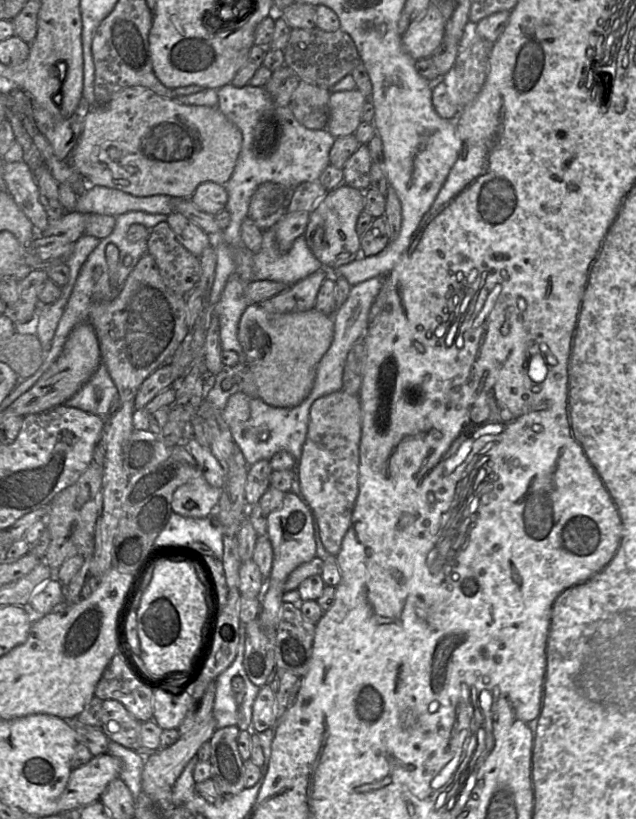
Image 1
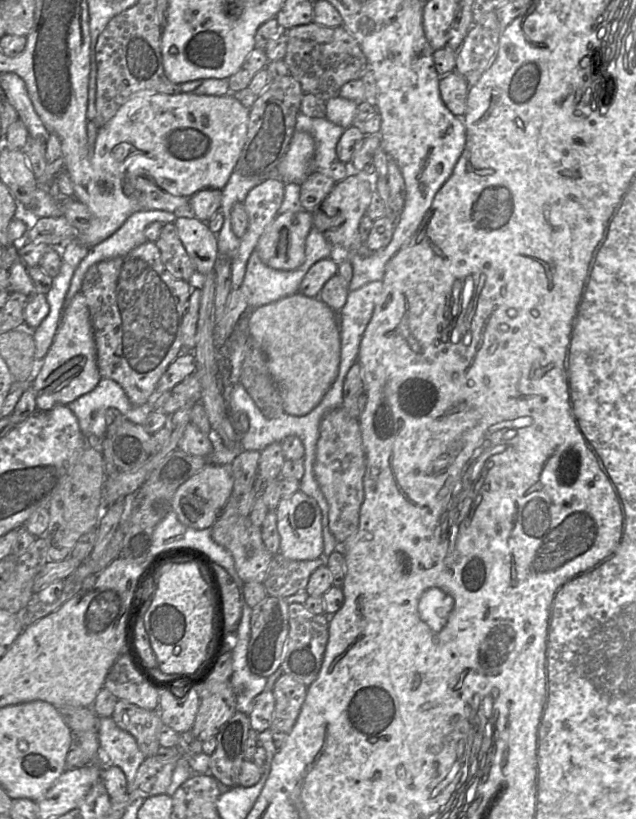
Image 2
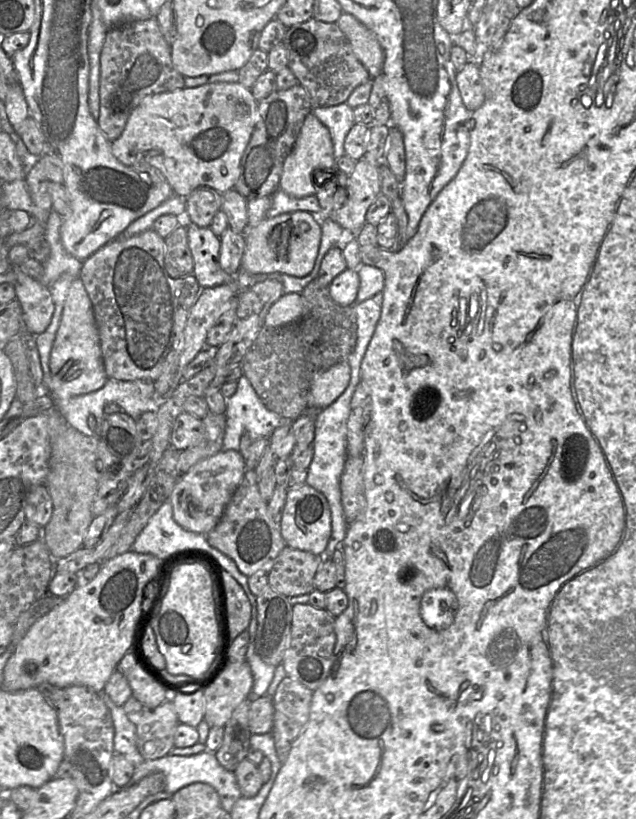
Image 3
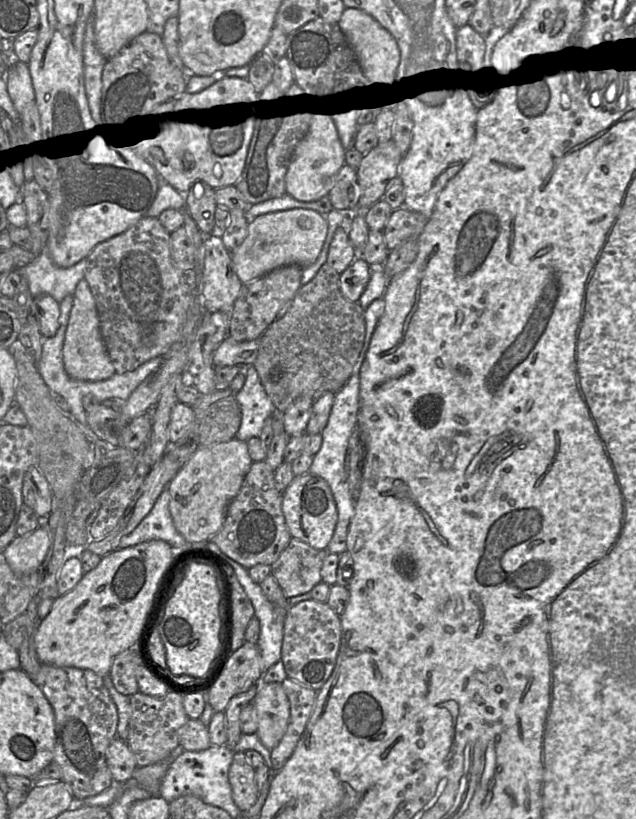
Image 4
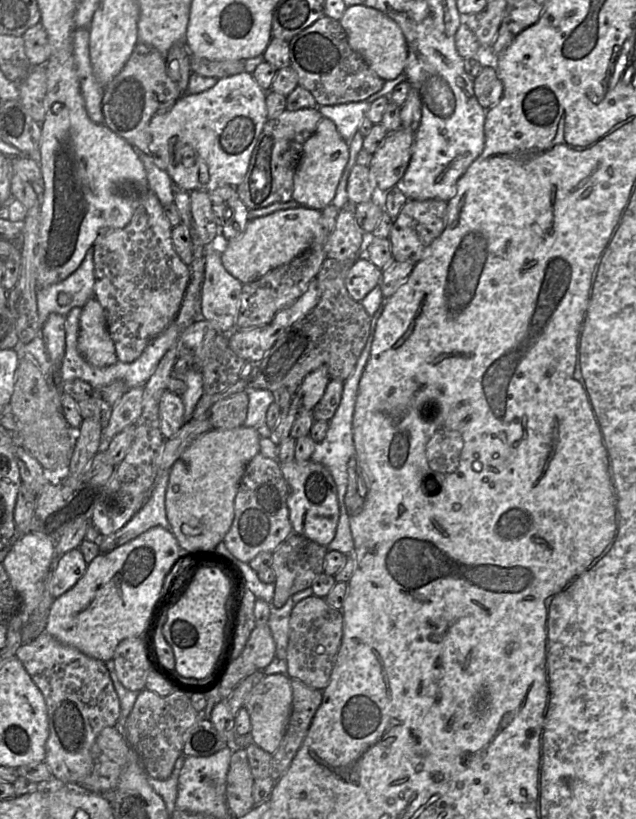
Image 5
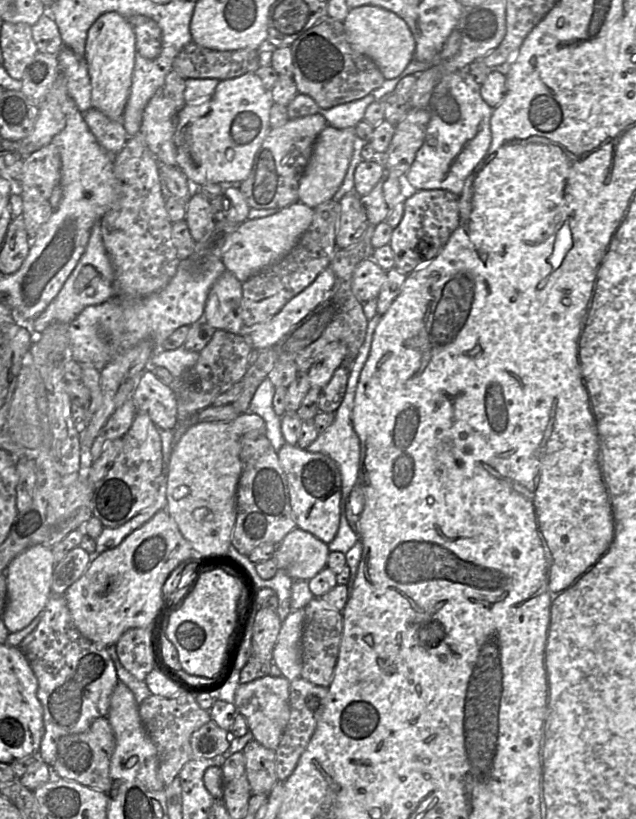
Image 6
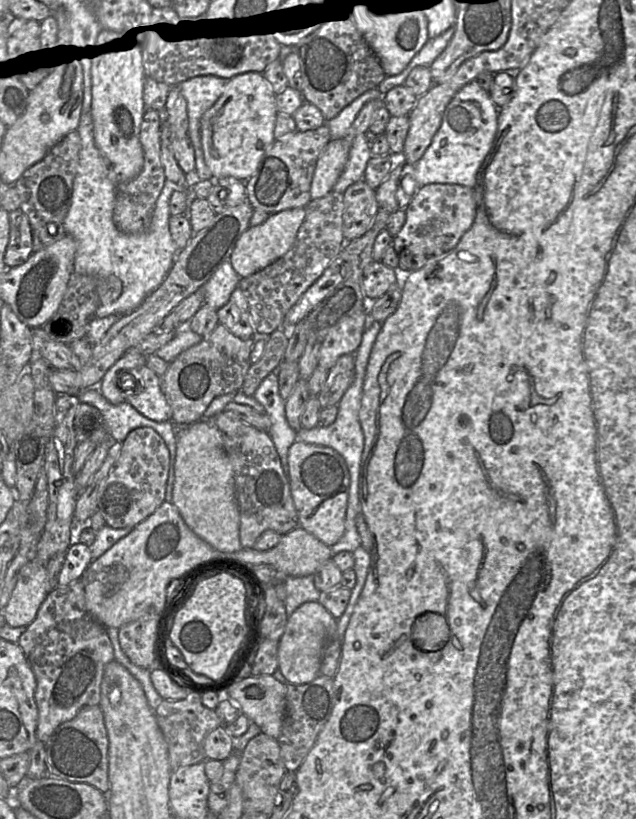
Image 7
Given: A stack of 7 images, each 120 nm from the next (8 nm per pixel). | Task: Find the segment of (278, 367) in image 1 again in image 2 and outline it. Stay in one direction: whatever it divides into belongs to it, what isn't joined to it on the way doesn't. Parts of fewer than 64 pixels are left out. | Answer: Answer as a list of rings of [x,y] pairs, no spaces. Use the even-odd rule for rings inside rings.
[[[300,293],[249,310],[249,336],[260,344],[266,355],[268,370],[282,396],[284,412],[293,416],[310,413],[320,404],[338,376],[341,355],[338,313],[318,297],[308,297]]]

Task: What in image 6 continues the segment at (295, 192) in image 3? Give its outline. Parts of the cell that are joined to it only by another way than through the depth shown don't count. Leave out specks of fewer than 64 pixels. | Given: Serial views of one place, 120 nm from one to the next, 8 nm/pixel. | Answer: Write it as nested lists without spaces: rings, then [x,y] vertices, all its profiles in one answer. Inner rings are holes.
[[[328,124],[320,132],[314,143],[312,155],[300,179],[298,202],[315,209],[334,197],[346,176],[356,137],[356,127],[338,129]]]

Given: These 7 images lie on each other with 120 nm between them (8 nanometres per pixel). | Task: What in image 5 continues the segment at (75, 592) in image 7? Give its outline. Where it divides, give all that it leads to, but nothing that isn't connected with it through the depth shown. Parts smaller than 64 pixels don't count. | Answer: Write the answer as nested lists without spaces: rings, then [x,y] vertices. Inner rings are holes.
[[[43,630],[16,652],[47,706],[49,736],[45,763],[64,783],[81,782],[93,769],[92,747],[106,727],[117,726],[120,703],[105,662],[63,644]]]

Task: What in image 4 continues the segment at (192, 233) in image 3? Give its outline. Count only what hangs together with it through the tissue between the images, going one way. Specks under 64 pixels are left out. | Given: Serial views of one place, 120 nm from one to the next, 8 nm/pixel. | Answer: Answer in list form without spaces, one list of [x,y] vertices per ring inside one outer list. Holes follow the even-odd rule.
[[[205,236],[204,263],[201,273],[201,298],[208,314],[224,312],[231,315],[234,302],[243,284],[234,271],[231,254],[222,239]]]

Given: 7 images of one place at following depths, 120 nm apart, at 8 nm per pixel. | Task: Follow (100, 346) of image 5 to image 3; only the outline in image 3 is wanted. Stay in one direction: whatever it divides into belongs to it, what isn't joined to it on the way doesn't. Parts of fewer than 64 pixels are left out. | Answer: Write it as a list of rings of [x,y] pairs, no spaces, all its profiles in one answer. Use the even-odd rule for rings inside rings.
[[[75,278],[70,286],[51,350],[49,368],[49,392],[55,401],[97,391],[108,379],[93,306],[80,278]]]

